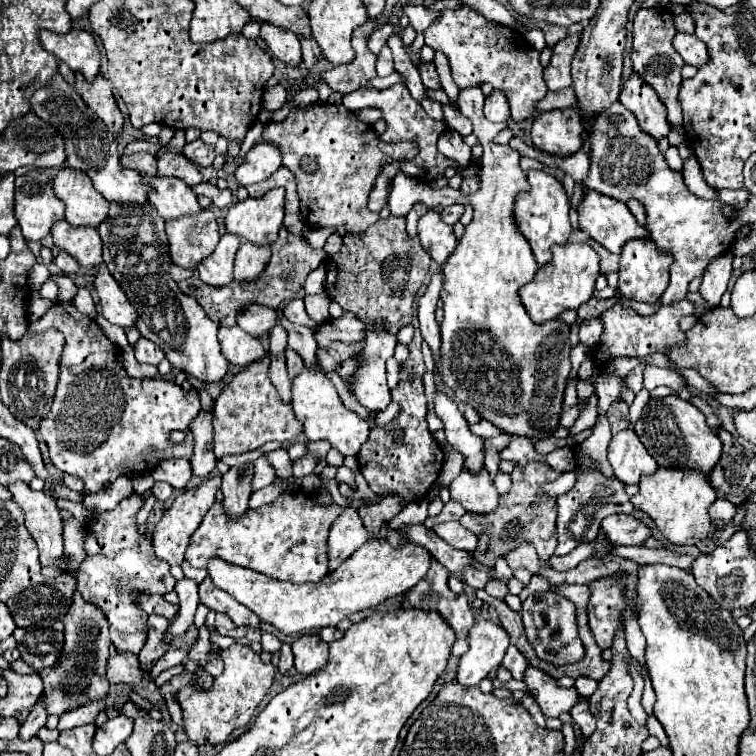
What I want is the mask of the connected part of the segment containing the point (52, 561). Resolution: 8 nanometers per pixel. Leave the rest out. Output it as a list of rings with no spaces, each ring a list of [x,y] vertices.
[[[15,481],[7,489],[25,513],[25,527],[39,547],[41,565],[59,565],[63,555],[63,521],[55,499],[43,491],[31,491],[23,481]]]

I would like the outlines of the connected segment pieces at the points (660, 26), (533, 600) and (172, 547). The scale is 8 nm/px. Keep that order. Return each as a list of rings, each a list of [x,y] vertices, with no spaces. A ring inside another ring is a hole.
[[[651,7],[651,9],[639,9],[635,19],[633,19],[633,51],[631,51],[631,61],[633,61],[633,71],[637,71],[659,95],[663,105],[667,107],[669,123],[675,127],[681,127],[681,105],[679,105],[679,87],[681,87],[681,69],[683,69],[683,59],[673,47],[673,37],[677,29],[673,25],[673,15],[665,7]]]
[[[553,589],[537,591],[523,601],[521,617],[523,617],[525,633],[539,659],[543,659],[551,665],[569,665],[569,663],[579,661],[585,655],[585,647],[579,639],[579,631],[577,631],[579,627],[577,627],[575,611],[577,611],[575,605],[567,597],[555,593]]]
[[[215,475],[215,477],[209,477],[207,481],[203,481],[197,487],[185,489],[183,493],[179,493],[173,499],[173,505],[163,513],[161,521],[157,523],[157,527],[153,531],[153,549],[155,549],[155,555],[159,559],[165,559],[169,565],[181,565],[185,549],[189,545],[189,539],[191,539],[193,531],[201,525],[205,513],[215,503],[215,493],[219,491],[219,487],[221,487],[221,475]]]

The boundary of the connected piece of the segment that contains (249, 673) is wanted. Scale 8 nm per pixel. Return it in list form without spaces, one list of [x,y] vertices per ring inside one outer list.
[[[241,643],[223,649],[221,657],[225,671],[213,681],[213,687],[209,691],[193,691],[191,687],[179,691],[183,731],[195,745],[223,745],[235,729],[245,727],[275,677],[275,667],[271,663],[263,663],[253,649],[243,647]]]

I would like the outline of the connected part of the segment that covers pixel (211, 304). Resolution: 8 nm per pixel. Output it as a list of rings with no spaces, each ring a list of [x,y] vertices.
[[[281,227],[277,239],[271,243],[271,261],[267,263],[265,271],[255,281],[247,281],[247,283],[233,281],[223,287],[211,287],[207,283],[201,283],[199,277],[191,277],[191,279],[187,279],[187,295],[193,295],[199,301],[199,305],[205,309],[207,317],[211,321],[215,321],[217,325],[229,315],[231,315],[231,325],[235,325],[237,313],[251,303],[261,303],[261,305],[267,305],[273,309],[281,309],[285,303],[295,299],[295,295],[303,287],[307,275],[311,271],[315,271],[323,263],[325,257],[327,257],[325,249],[313,249],[311,243],[303,235],[295,235],[295,233],[287,231],[285,227]]]

